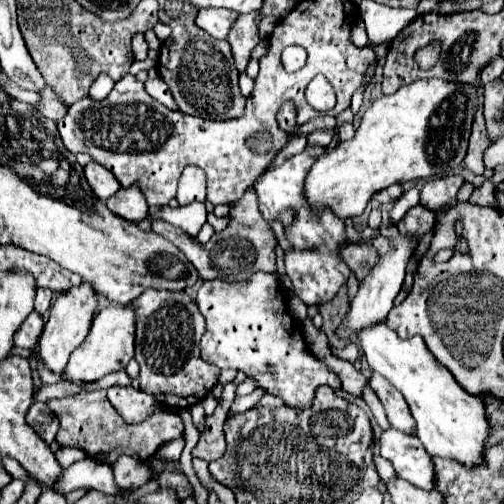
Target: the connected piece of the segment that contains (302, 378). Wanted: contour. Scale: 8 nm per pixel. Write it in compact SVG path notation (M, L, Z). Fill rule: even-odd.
M255 273L243 283L203 281L195 303L207 319L207 331L201 337L203 361L243 371L249 379L255 379L259 389L281 397L293 409L307 409L319 385L341 387L341 379L307 347L299 323L289 315L285 293L275 275Z

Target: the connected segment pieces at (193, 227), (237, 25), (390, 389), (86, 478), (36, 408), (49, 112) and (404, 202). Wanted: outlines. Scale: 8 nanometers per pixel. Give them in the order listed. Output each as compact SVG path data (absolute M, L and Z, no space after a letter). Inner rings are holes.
M191 203L185 207L177 207L177 209L171 209L169 205L151 207L149 213L155 219L163 219L163 221L183 229L191 237L195 237L199 233L199 229L203 227L203 223L207 221L207 211L205 211L203 203Z
M257 11L255 13L243 13L243 15L239 15L235 19L235 23L231 25L227 41L231 45L231 53L233 53L237 71L245 73L247 63L251 59L251 51L261 41L259 33L257 33Z
M379 373L371 375L369 385L375 391L375 395L379 397L379 401L383 403L391 427L395 427L395 429L399 429L399 431L403 431L407 435L413 435L415 433L415 421L413 421L413 417L409 413L409 407L407 407L403 395L385 377L381 377Z
M83 459L71 465L63 471L63 477L59 479L59 485L53 485L53 491L57 493L69 493L73 489L97 489L107 495L121 495L123 489L113 479L111 465L97 463L93 459Z
M33 403L31 407L29 407L29 411L27 411L27 423L35 429L35 433L49 445L53 439L55 439L55 435L57 435L57 431L59 431L59 423L57 423L57 419L53 417L53 413L49 413L47 411L47 407L45 407L45 403Z
M47 87L45 91L39 91L39 97L41 97L41 103L35 105L35 109L37 109L39 113L47 115L47 117L53 119L53 121L59 121L59 119L65 115L67 105L63 105L63 103L57 99L57 95L51 91L51 87Z
M409 189L409 191L405 191L403 193L403 197L393 205L393 209L389 211L389 223L391 225L397 225L403 217L405 217L405 213L411 209L411 207L415 207L415 205L419 205L419 189Z

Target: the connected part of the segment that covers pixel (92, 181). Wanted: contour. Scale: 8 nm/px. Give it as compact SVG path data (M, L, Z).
M91 161L91 163L85 167L85 177L87 177L93 193L95 193L101 201L107 201L111 195L115 195L115 193L121 189L121 185L119 185L119 181L115 181L113 173L107 171L103 165L99 165L99 163L95 163L95 161Z

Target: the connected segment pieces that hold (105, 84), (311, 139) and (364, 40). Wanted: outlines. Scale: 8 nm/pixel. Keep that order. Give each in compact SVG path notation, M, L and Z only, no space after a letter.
M97 77L95 83L89 89L89 97L95 99L95 101L101 101L101 99L105 99L111 93L113 85L115 85L115 81L111 77Z
M334 129L326 131L317 130L308 135L308 145L326 147L332 141L334 134Z
M356 20L352 25L352 42L357 47L365 47L369 44L365 25L362 20Z

